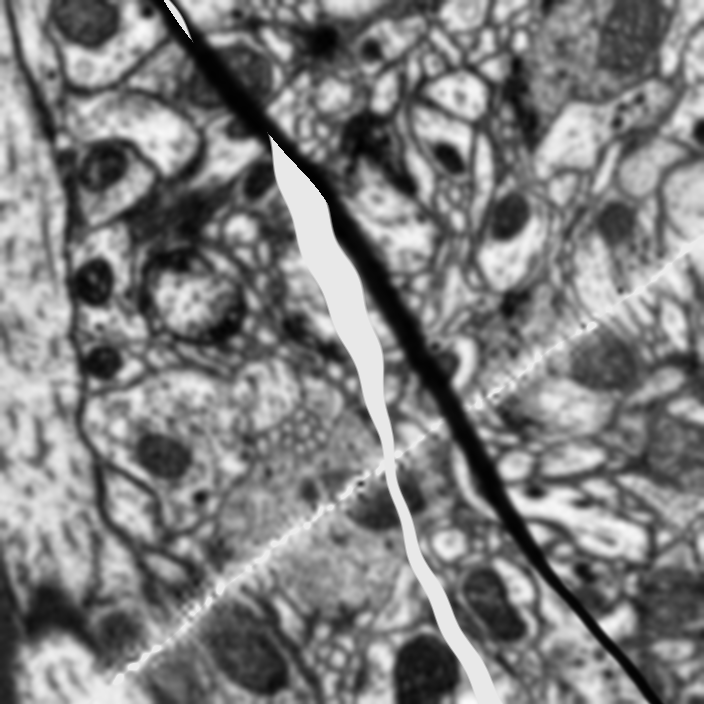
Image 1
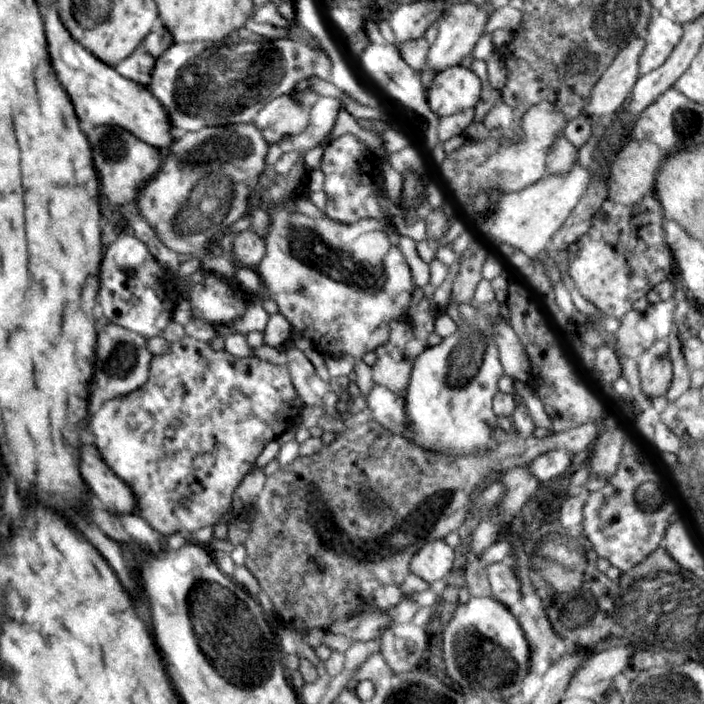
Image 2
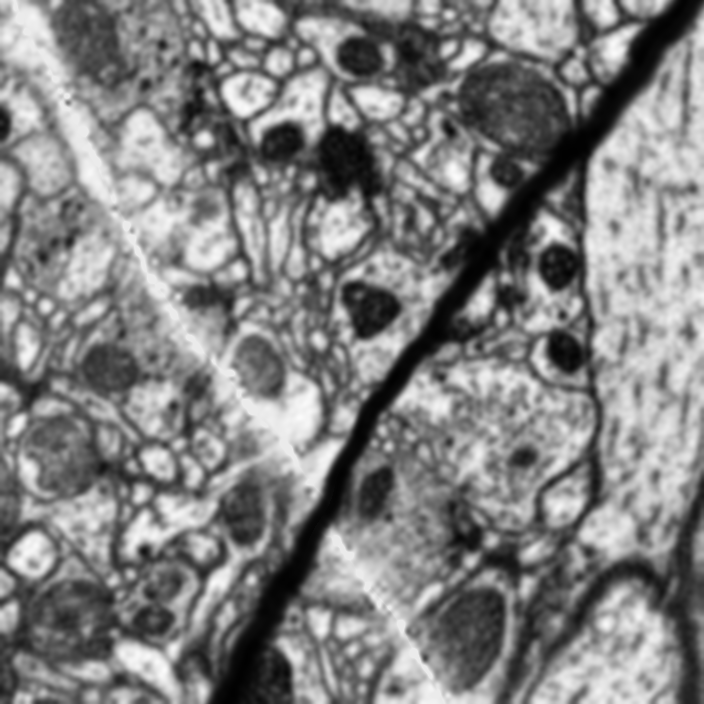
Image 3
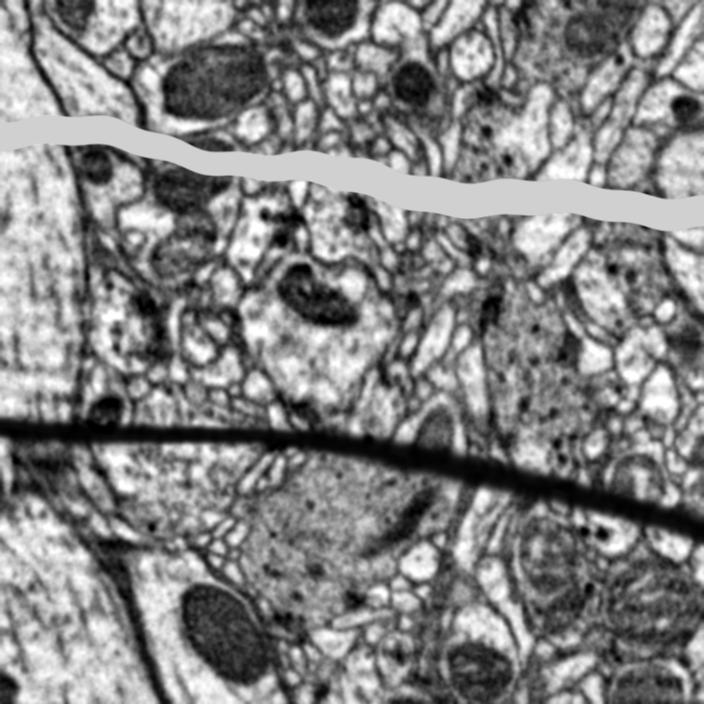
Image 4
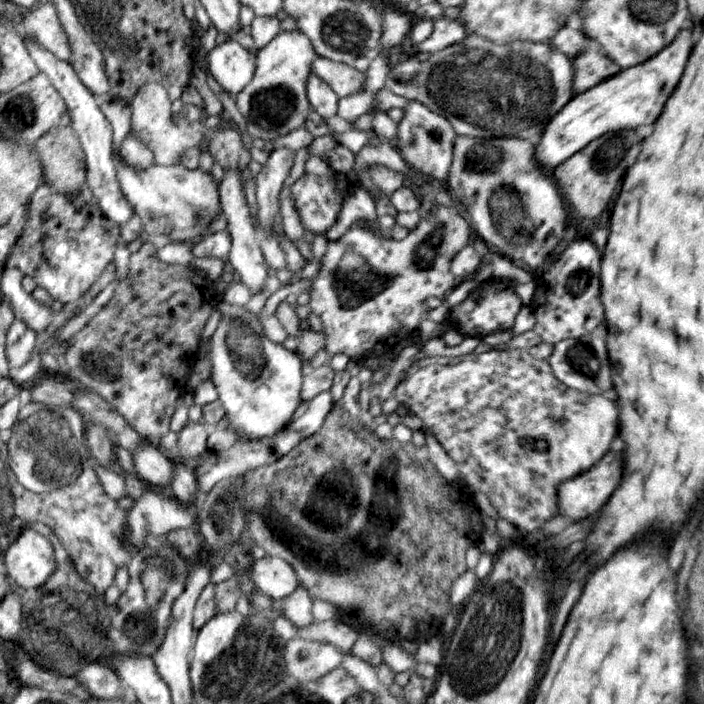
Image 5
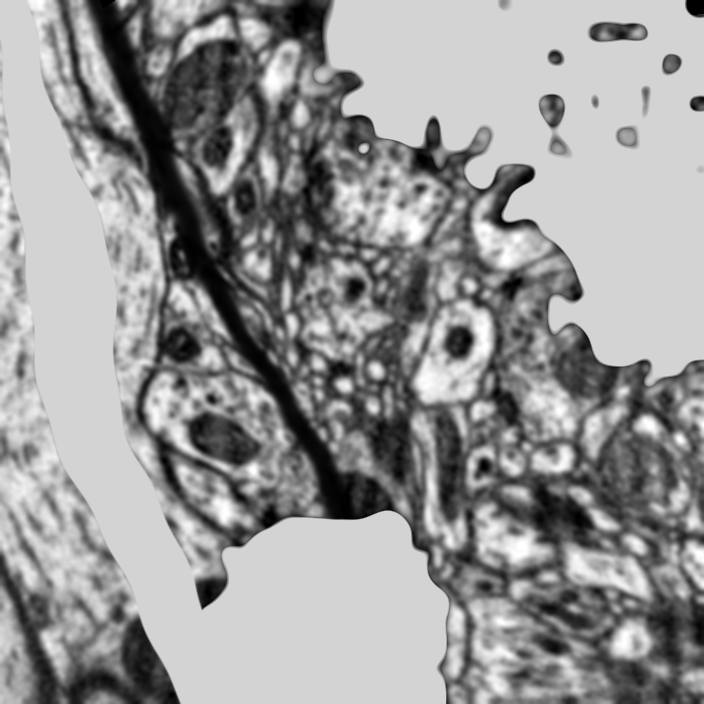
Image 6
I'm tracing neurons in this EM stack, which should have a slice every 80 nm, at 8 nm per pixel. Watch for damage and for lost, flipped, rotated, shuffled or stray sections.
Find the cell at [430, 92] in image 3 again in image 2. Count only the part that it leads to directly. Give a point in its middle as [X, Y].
[231, 81]

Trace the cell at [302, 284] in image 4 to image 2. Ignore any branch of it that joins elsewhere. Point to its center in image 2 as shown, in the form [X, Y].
[343, 285]

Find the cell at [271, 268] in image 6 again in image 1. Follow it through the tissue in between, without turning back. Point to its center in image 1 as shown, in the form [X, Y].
[240, 228]

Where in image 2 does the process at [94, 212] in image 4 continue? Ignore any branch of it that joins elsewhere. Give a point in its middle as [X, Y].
[125, 165]

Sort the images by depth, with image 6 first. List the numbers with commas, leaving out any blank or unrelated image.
6, 1, 3, 5, 2, 4

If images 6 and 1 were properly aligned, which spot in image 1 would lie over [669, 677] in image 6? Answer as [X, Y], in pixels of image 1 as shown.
[655, 645]

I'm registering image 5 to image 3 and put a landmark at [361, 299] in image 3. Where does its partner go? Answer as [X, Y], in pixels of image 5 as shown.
[341, 278]

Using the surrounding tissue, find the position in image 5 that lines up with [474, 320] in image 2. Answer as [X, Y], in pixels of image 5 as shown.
[246, 327]

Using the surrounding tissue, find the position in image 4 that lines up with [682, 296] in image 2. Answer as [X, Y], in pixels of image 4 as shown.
[689, 316]

